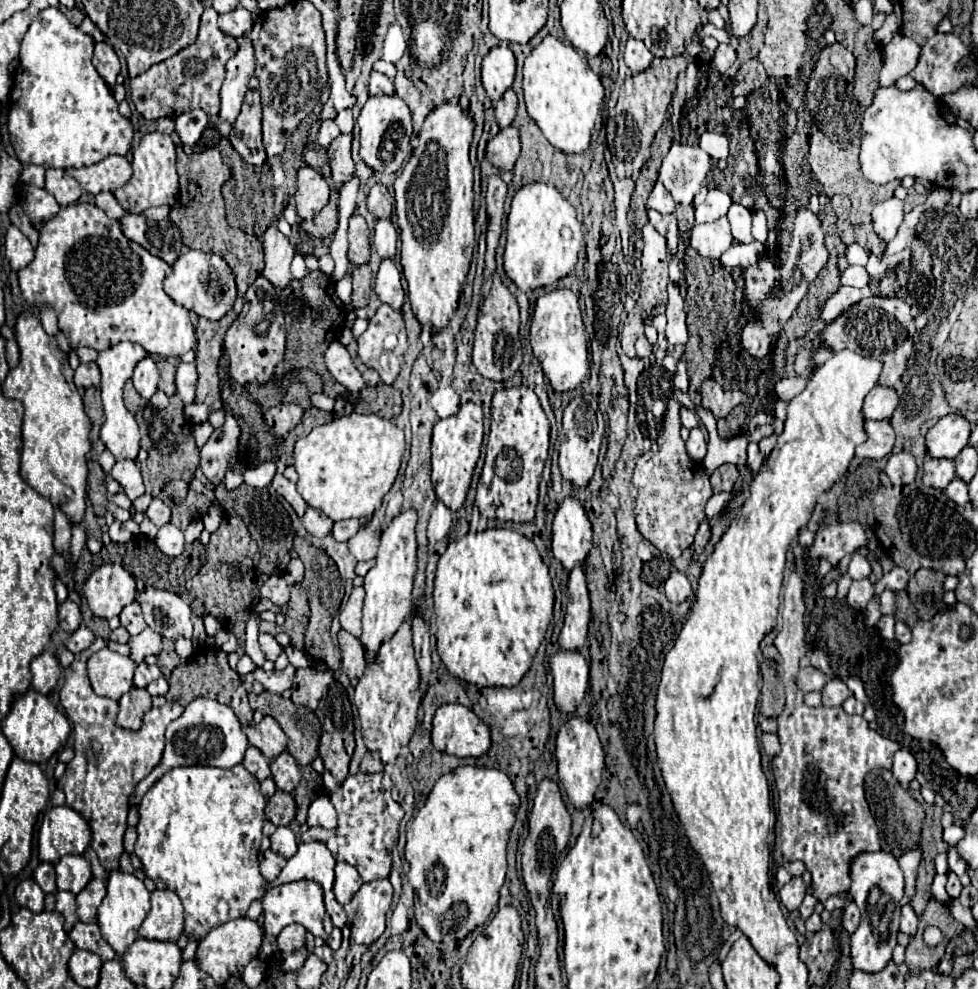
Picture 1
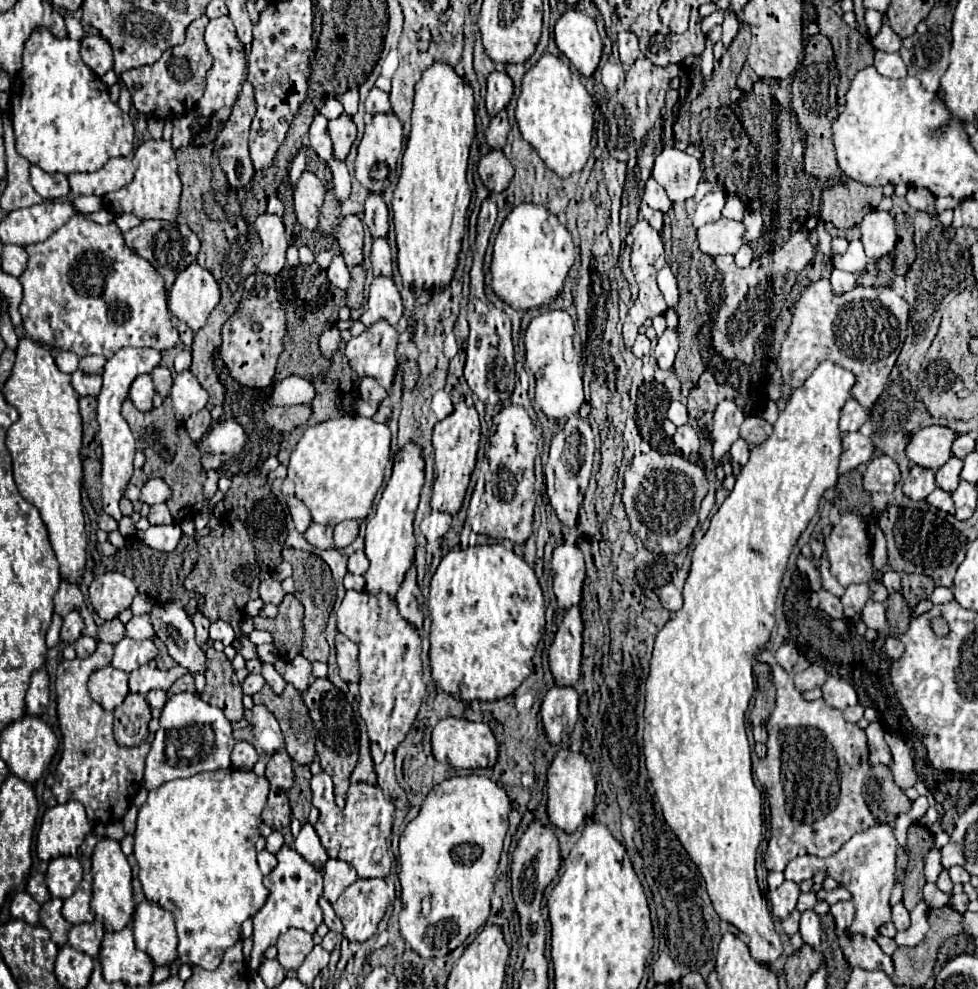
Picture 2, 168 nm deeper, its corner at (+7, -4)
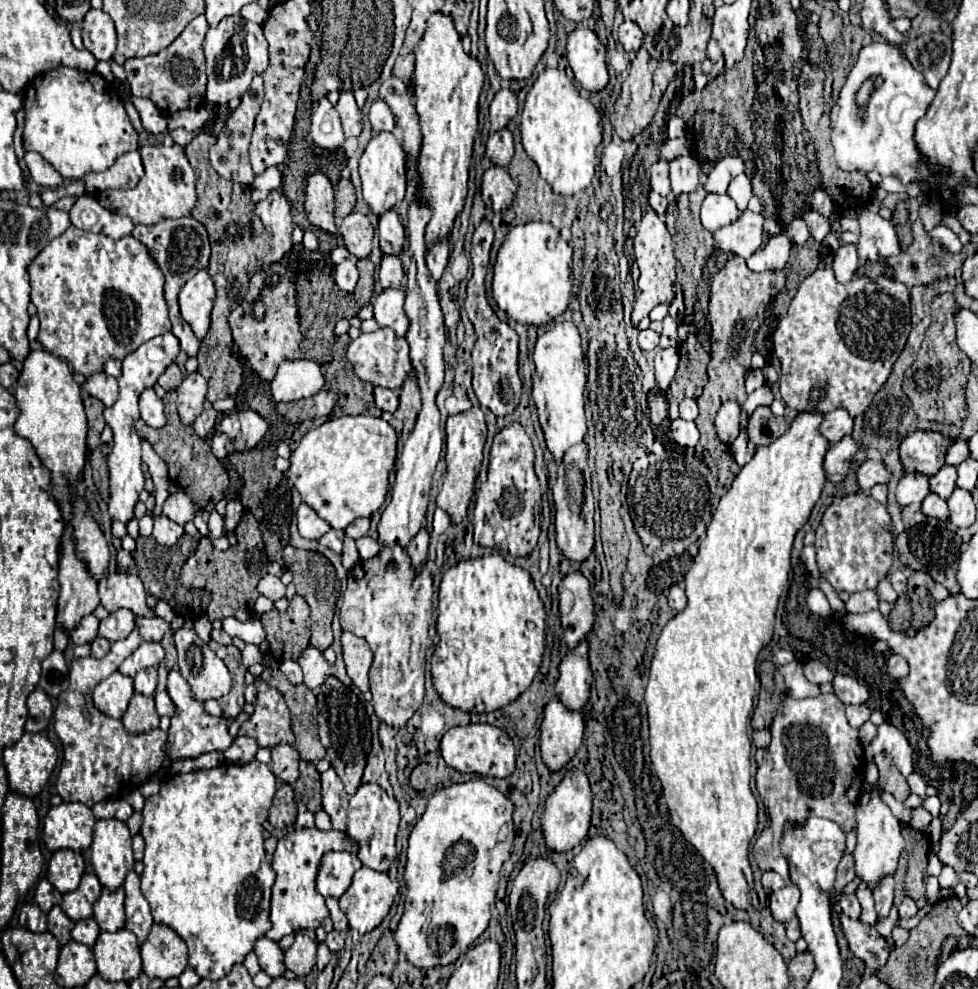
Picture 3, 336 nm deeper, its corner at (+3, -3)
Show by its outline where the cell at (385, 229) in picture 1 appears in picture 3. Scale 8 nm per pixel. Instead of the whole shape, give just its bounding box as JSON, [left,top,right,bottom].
[378,256,404,288]

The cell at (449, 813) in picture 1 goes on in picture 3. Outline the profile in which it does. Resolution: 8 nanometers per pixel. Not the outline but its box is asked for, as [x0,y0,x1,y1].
[394,778,514,968]

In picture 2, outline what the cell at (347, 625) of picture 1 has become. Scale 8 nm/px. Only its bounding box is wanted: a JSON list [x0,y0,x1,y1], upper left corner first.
[336,591,426,753]

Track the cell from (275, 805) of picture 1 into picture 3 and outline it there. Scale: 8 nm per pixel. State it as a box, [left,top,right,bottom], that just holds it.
[268,784,296,830]

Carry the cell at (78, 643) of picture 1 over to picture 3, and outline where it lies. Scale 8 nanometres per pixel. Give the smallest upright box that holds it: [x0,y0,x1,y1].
[90,636,110,658]

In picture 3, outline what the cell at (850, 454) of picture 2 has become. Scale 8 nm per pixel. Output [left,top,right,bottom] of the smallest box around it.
[824,436,858,484]

